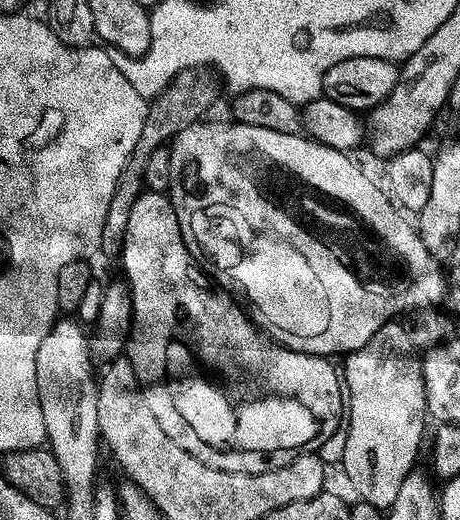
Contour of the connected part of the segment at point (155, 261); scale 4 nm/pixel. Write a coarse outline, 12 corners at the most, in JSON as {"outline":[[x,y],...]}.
{"outline":[[170,195],[121,263],[129,361],[158,425],[226,472],[318,453],[330,359],[207,285]]}

